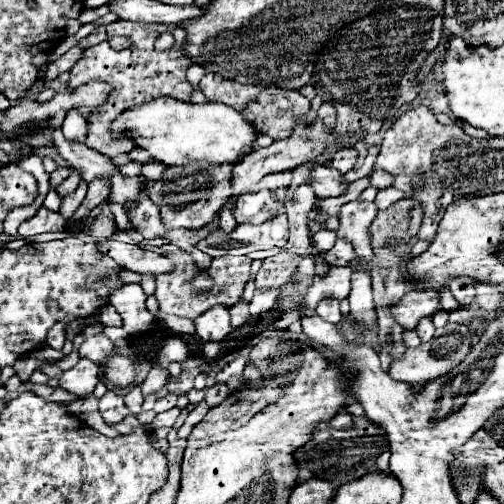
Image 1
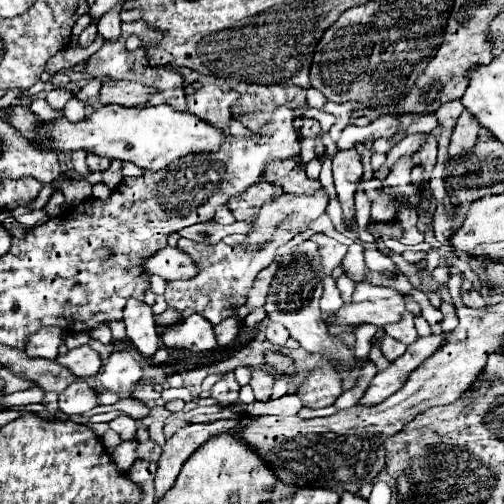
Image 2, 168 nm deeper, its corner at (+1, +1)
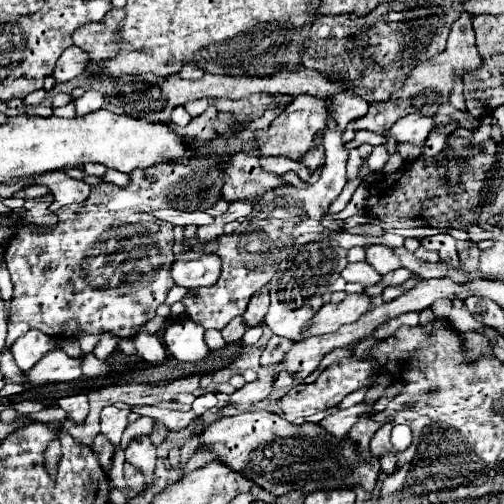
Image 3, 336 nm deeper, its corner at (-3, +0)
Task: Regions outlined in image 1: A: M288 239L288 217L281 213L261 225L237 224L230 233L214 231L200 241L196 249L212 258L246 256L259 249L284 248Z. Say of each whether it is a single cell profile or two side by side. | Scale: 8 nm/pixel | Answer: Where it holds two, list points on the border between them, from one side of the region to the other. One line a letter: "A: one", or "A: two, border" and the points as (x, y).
A: one

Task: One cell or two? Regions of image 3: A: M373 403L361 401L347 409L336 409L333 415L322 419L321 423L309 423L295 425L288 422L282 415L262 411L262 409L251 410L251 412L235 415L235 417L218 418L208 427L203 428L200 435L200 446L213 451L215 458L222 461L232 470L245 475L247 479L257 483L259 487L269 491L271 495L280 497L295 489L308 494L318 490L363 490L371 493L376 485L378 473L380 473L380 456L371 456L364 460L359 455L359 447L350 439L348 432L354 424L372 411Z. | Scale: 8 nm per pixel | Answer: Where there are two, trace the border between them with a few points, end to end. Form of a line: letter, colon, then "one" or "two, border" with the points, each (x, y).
A: two, border (318, 424), (334, 435), (347, 436)

